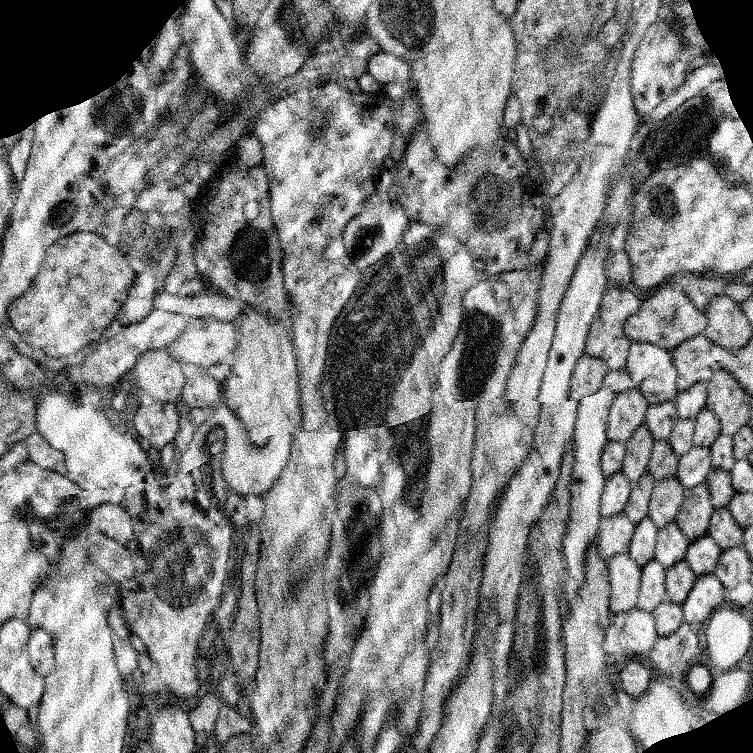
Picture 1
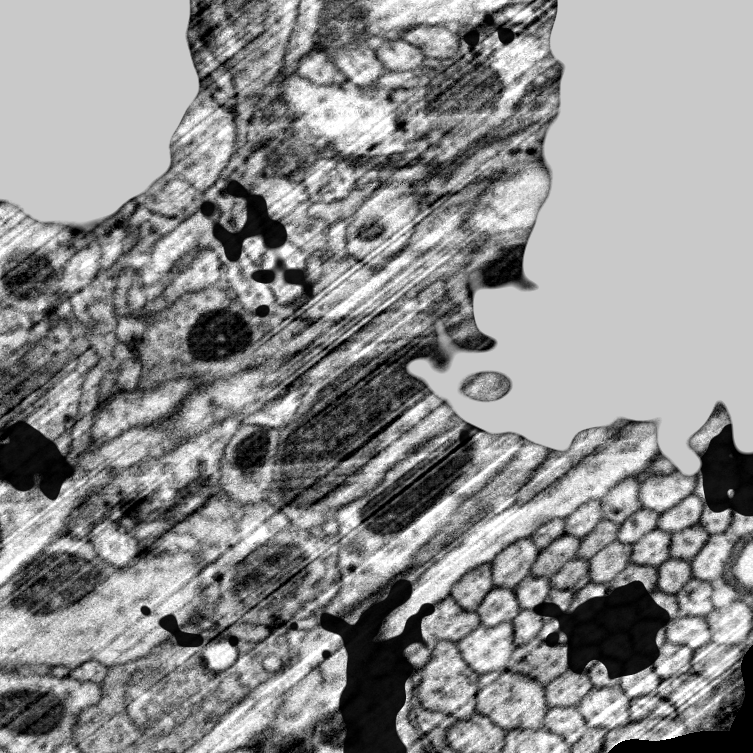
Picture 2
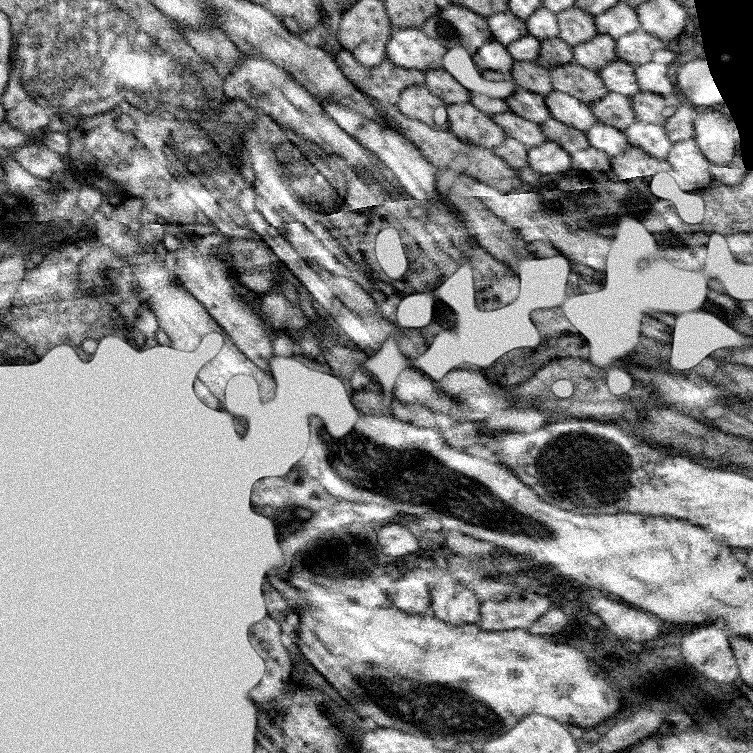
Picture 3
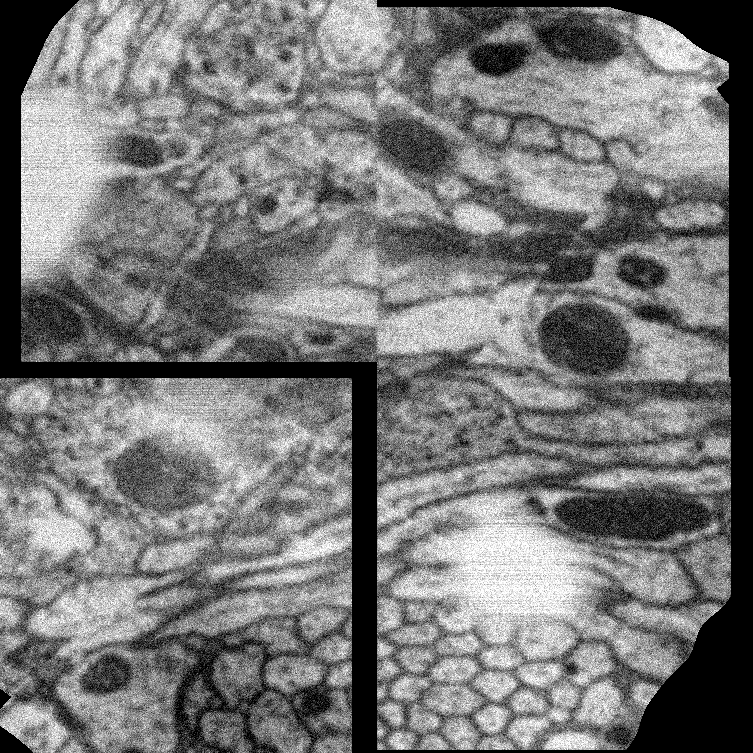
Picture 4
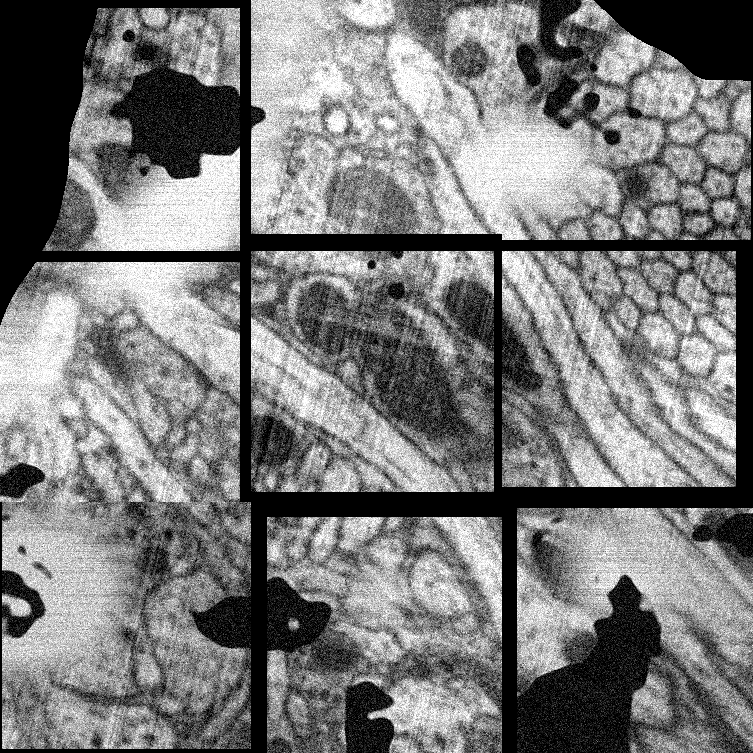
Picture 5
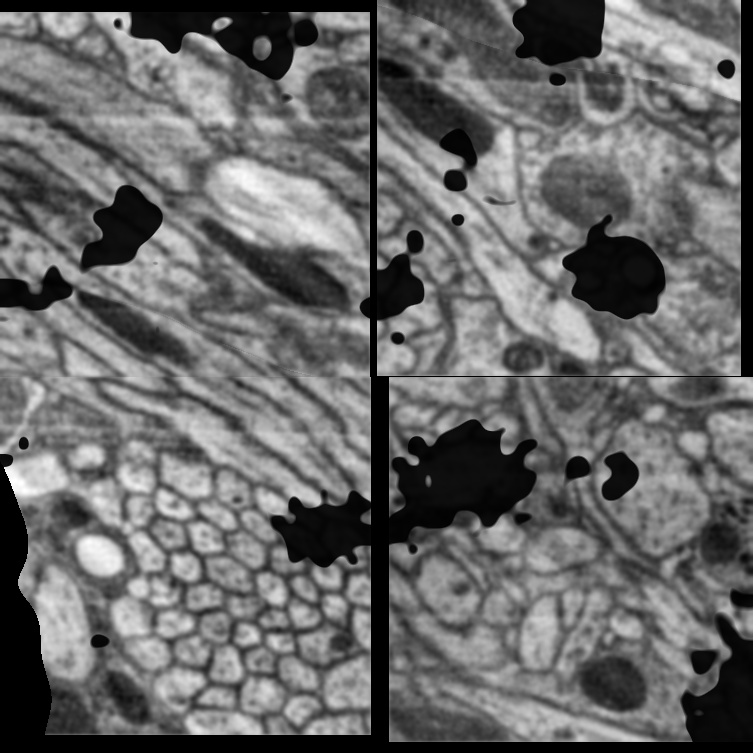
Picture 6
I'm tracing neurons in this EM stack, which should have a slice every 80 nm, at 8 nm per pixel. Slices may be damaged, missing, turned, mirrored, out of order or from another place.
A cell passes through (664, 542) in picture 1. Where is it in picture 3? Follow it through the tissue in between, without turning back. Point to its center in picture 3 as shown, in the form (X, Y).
(613, 110)

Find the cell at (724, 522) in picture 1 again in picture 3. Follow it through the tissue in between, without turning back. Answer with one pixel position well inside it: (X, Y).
(597, 52)

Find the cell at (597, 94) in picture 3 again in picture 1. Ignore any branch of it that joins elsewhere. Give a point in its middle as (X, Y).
(692, 516)

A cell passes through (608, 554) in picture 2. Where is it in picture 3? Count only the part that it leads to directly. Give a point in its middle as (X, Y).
(571, 112)

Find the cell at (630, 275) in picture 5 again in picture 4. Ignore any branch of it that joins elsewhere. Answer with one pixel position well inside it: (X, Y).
(408, 634)

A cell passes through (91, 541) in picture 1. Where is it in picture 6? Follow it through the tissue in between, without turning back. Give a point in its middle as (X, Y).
(357, 50)

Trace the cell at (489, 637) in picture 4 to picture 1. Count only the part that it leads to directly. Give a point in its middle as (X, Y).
(615, 532)

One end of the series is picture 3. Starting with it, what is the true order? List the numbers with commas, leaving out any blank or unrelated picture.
3, 4, 5, 6, 2, 1

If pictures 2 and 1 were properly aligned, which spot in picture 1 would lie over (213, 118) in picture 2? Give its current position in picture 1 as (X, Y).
(51, 341)

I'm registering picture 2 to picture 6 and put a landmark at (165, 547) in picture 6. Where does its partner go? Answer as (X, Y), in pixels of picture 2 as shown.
(697, 553)

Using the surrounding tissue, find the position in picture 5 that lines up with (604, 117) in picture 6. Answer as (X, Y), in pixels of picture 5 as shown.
(328, 286)

